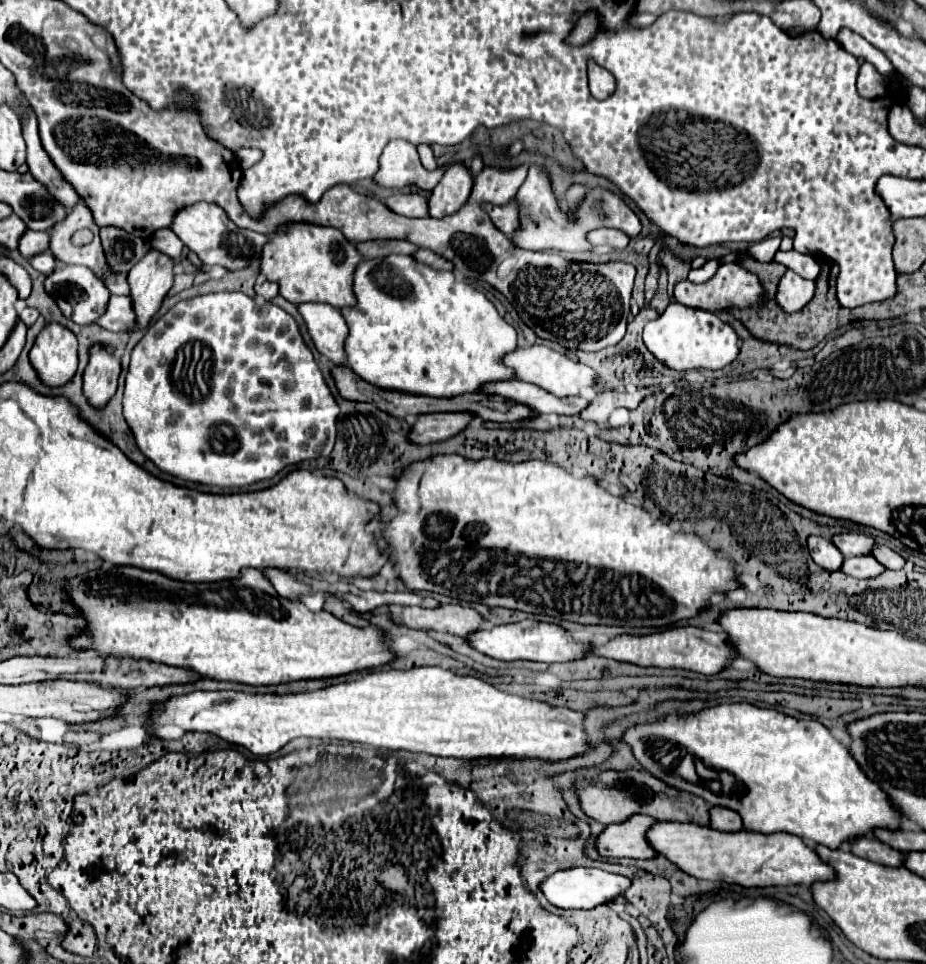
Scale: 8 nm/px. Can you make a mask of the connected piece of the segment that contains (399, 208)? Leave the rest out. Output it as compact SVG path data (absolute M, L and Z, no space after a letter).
M396 193L396 195L390 195L384 205L398 213L398 215L404 215L404 217L426 217L428 215L428 203L422 195L418 193L408 193L408 195L402 195L402 193Z

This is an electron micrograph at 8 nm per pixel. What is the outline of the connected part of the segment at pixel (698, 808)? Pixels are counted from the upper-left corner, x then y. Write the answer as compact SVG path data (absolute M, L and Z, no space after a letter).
M604 771L602 783L580 783L578 795L582 809L588 817L610 825L610 823L622 823L622 819L630 819L630 815L650 815L658 821L686 821L696 825L710 825L710 805L702 801L700 797L692 793L678 791L666 783L662 783L658 777L646 773L646 771Z

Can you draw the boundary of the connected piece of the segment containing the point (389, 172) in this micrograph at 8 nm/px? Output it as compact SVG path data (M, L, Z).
M404 139L390 141L380 155L380 169L372 177L376 185L390 189L404 189L416 185L422 191L432 191L442 179L444 171L426 171L420 163L418 151Z

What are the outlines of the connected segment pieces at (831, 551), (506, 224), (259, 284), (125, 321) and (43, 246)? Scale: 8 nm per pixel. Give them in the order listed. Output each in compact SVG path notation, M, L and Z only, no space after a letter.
M810 537L808 549L810 549L810 557L814 559L814 563L818 563L826 571L840 569L842 561L844 561L842 553L824 537Z
M510 201L504 207L486 205L486 211L488 211L492 223L496 225L496 229L502 231L506 237L510 237L510 233L518 229L518 205L516 205L516 201Z
M258 279L256 281L256 285L254 285L254 291L256 291L256 295L260 297L260 299L264 299L264 301L272 301L276 295L278 295L278 285L276 283L270 283L270 281L266 281L266 279Z
M116 297L106 305L106 313L96 319L96 325L108 329L108 331L126 331L134 325L134 311L132 311L132 299L130 297Z
M26 229L22 239L18 241L18 251L24 257L32 257L36 253L46 251L48 249L48 241L50 241L50 235L46 231L30 231L30 229Z

